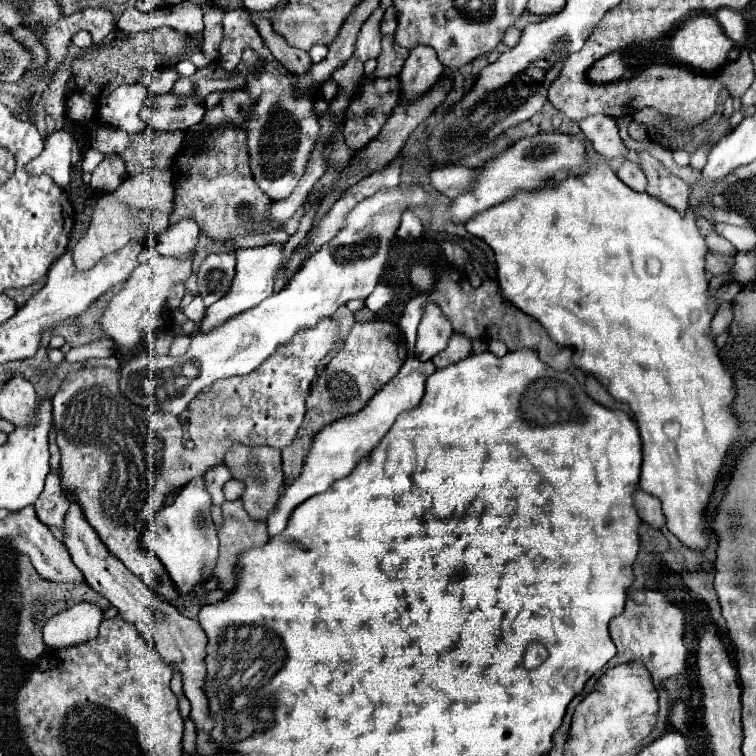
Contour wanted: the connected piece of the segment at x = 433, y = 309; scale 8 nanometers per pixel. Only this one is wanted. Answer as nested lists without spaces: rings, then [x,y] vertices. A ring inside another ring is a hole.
[[[427,304],[423,308],[423,318],[417,332],[417,346],[415,346],[415,358],[419,360],[431,360],[435,354],[439,354],[443,348],[447,348],[447,342],[453,334],[451,324],[441,314],[439,304]]]

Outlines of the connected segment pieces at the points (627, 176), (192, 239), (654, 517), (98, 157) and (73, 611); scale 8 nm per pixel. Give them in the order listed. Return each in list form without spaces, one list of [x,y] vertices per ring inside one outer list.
[[[625,160],[617,172],[619,180],[623,180],[629,188],[633,188],[635,192],[645,192],[645,186],[647,186],[647,180],[645,180],[645,174],[641,170],[639,164],[631,162],[631,160]]]
[[[183,218],[159,234],[157,252],[161,256],[191,256],[195,254],[201,228],[195,220]]]
[[[637,488],[635,494],[633,494],[633,502],[635,502],[637,514],[641,516],[643,522],[651,524],[653,528],[661,528],[665,524],[665,516],[663,516],[663,510],[661,510],[661,500],[657,496],[647,494],[641,488]]]
[[[89,148],[89,150],[85,152],[85,156],[83,156],[83,170],[85,170],[85,172],[93,172],[93,170],[99,166],[101,160],[103,160],[103,154],[99,154],[97,150]]]
[[[79,602],[55,614],[43,626],[43,640],[49,648],[67,648],[89,642],[97,636],[103,608],[95,602]]]

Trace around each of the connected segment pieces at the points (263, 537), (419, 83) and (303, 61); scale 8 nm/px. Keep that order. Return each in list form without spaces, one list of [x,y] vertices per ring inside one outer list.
[[[241,500],[223,502],[223,524],[217,530],[219,536],[219,560],[213,568],[211,578],[217,578],[217,588],[223,590],[221,584],[235,584],[233,568],[237,556],[253,546],[261,546],[269,540],[267,524],[253,520]]]
[[[415,46],[409,50],[409,58],[399,74],[403,98],[415,98],[427,92],[443,72],[435,50],[431,46]]]
[[[251,14],[251,20],[255,22],[255,26],[259,28],[259,34],[263,36],[267,48],[271,50],[271,54],[293,74],[305,74],[311,66],[311,58],[307,52],[297,50],[293,46],[289,46],[271,26],[271,22],[259,14]]]

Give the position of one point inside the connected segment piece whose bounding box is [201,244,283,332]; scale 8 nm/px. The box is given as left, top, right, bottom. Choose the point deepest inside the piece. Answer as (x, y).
(256, 267)

